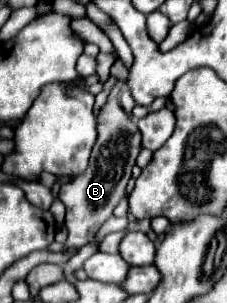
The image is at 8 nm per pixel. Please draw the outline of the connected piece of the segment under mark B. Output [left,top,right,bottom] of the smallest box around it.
[59,94,141,248]

